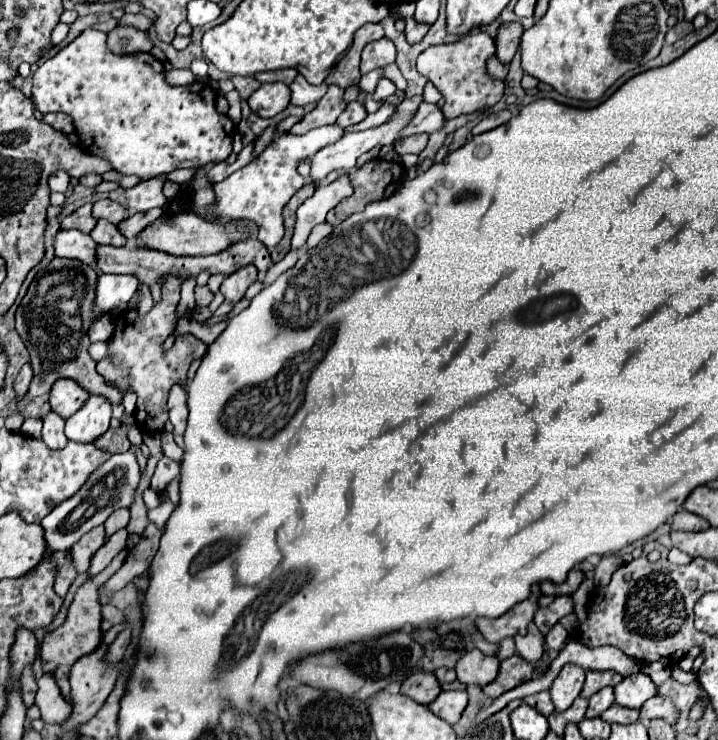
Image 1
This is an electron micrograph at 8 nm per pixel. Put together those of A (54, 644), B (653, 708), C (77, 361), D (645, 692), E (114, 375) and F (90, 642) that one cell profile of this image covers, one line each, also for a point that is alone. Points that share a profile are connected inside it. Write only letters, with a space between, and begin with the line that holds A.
A F
B
C
D
E

